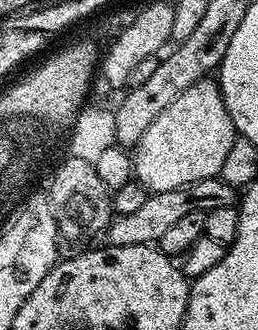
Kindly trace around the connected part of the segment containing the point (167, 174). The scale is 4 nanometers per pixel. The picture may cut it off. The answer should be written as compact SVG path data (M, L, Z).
M213 79L196 81L171 103L171 107L161 112L147 131L143 131L132 154L132 176L149 193L175 191L184 185L218 176L238 136L223 103L220 84Z

